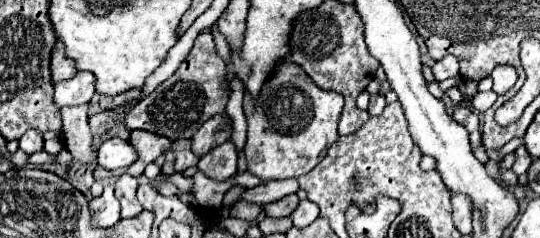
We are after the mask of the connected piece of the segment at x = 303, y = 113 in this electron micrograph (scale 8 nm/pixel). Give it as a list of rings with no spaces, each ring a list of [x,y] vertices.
[[[284,58],[262,84],[256,98],[244,92],[244,114],[248,120],[246,160],[248,172],[260,180],[298,178],[310,172],[338,140],[338,120],[344,98],[338,92],[324,92],[292,60]]]

